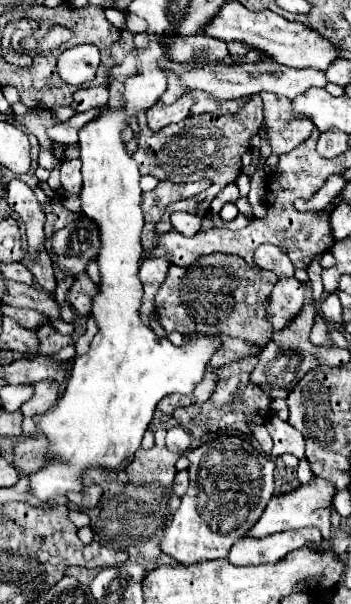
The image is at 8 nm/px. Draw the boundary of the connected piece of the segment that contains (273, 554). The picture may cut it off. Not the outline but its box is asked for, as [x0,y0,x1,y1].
[227,528,321,564]

